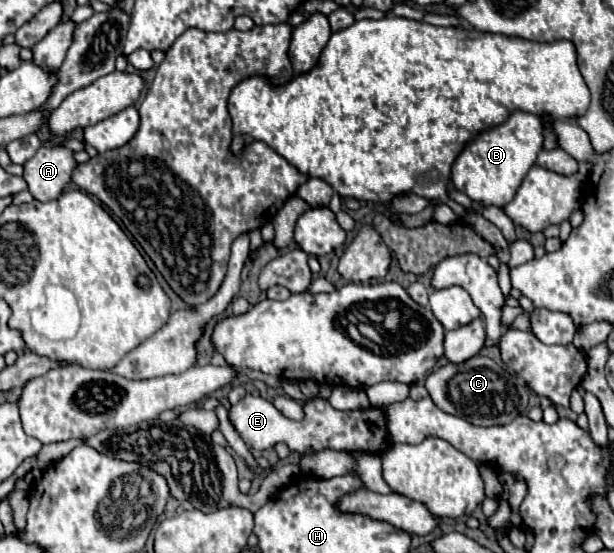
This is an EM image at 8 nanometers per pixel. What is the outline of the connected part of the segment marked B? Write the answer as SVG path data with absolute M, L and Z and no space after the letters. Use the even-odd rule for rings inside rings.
M517 109L505 119L505 123L481 131L475 139L471 139L465 145L465 149L457 155L451 167L453 185L459 191L465 191L473 201L503 207L513 199L515 191L519 189L523 177L535 163L541 149L543 149L543 125L539 117Z

